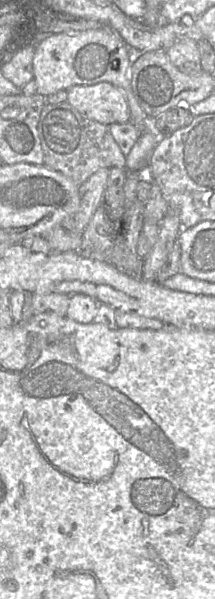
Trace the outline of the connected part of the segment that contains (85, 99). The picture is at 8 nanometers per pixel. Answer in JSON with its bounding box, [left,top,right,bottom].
[66,82,131,125]

